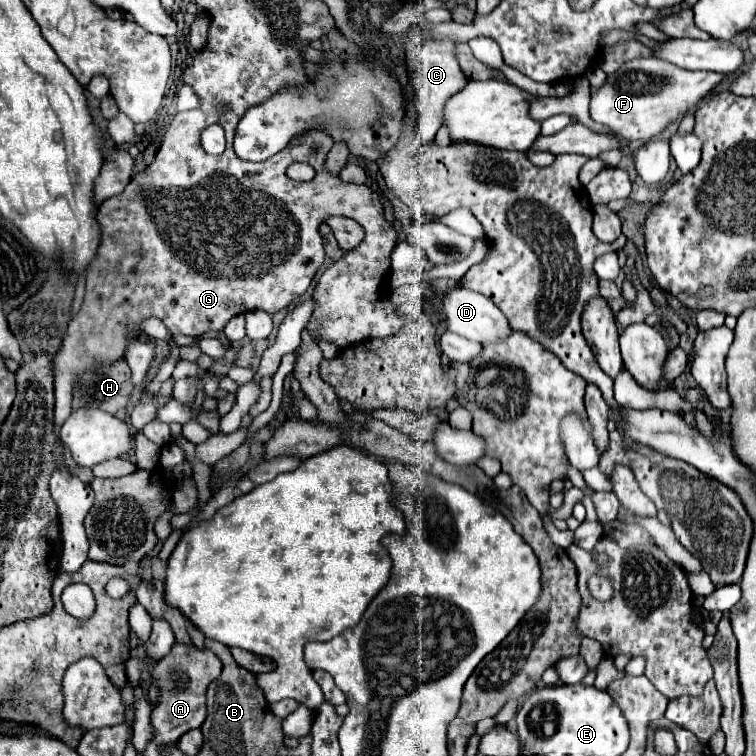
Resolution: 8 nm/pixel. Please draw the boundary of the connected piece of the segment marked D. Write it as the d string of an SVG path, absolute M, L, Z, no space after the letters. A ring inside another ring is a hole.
M456 286L456 288L450 288L442 294L436 294L436 298L440 302L442 312L446 314L446 326L450 332L456 332L456 334L460 334L468 340L480 342L480 344L494 342L494 340L510 334L510 326L508 326L508 320L504 318L504 314L488 298L484 298L478 292L472 292L464 286Z

